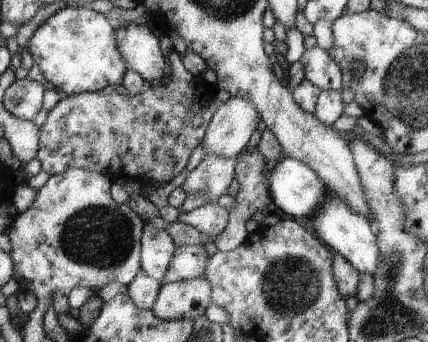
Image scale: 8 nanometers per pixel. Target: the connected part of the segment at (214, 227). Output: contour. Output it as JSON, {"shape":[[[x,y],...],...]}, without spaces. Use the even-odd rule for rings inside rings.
{"shape":[[[218,202],[206,203],[196,210],[181,212],[178,221],[193,226],[212,240],[224,233],[229,224],[229,210]]]}

